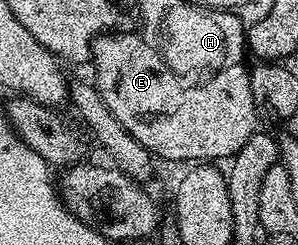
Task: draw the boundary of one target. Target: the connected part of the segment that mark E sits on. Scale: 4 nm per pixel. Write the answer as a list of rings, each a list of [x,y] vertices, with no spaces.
[[[108,31],[99,34],[93,42],[93,66],[95,65],[95,77],[93,76],[93,84],[98,89],[101,99],[105,103],[105,107],[109,107],[109,111],[113,111],[113,119],[117,119],[117,123],[121,123],[121,127],[125,127],[125,131],[129,131],[129,135],[133,135],[133,139],[137,139],[146,147],[148,152],[156,158],[164,157],[167,161],[187,161],[186,163],[215,163],[224,157],[230,159],[234,157],[237,151],[241,151],[247,140],[257,132],[257,114],[255,104],[253,103],[253,91],[251,90],[251,74],[242,64],[233,67],[225,67],[224,69],[212,72],[204,85],[199,85],[196,89],[182,89],[179,85],[170,85],[167,82],[169,78],[169,70],[163,59],[162,54],[148,41],[148,38],[135,33],[119,33],[120,31]]]

